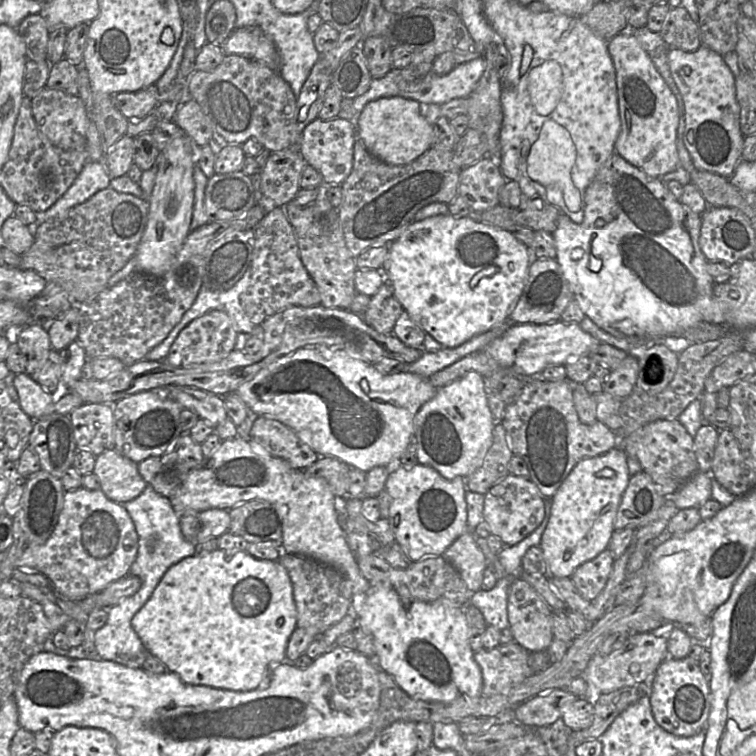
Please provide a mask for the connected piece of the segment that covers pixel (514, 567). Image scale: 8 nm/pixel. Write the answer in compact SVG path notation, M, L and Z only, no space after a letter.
M551 499L545 501L545 516L542 523L526 538L513 546L504 546L497 554L498 560L507 576L515 576L522 571L522 558L532 546L539 546L541 536L548 524L551 514Z

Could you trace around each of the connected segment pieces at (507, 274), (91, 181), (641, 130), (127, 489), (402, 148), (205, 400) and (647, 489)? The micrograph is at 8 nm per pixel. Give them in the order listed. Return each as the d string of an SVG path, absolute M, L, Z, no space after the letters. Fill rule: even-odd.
M451 214L438 215L426 218L421 221L412 222L401 233L401 235L389 245L389 253L382 268L385 280L394 289L394 294L413 322L415 322L426 334L433 337L445 348L454 348L472 337L487 332L506 321L515 308L525 287L530 264L536 260L535 255L531 255L530 250L509 231L496 228L482 221L475 221L467 217L455 217Z
M88 161L69 187L69 189L46 211L35 212L37 221L27 225L30 233L34 236L37 227L44 221L59 216L71 208L82 204L97 192L110 186L111 177L103 161Z
M617 34L607 42L612 58L618 96L620 133L615 153L652 178L679 166L676 133L679 124L677 100L647 52L632 34Z
M115 449L96 457L94 474L99 478L101 491L118 504L134 500L148 485L138 471L138 464Z
M395 96L371 101L363 108L355 125L358 140L373 156L387 164L409 164L433 145L433 127L416 100Z
M165 386L157 389L167 389L171 399L178 402L183 408L192 410L213 428L228 418L223 397L189 386Z
M641 471L631 476L617 511L614 531L648 525L657 518L667 498L658 493L646 472Z

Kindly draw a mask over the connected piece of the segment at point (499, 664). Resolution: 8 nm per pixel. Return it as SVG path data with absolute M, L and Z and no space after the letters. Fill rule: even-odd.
M516 642L475 652L483 679L482 695L503 694L533 675L528 666L529 653Z

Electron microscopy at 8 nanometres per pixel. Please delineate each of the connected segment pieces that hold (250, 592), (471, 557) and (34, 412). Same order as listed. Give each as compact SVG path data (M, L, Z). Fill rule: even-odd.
M220 548L206 555L184 558L171 566L162 577L151 597L131 620L131 626L146 650L161 660L168 671L176 673L185 683L241 692L258 688L268 667L286 662L287 645L292 633L297 628L296 623L297 609L293 597L293 585L288 571L278 560L260 560L251 556L247 551L223 551Z
M472 530L459 536L446 549L443 557L456 568L470 592L480 590L487 566Z
M25 372L15 375L13 385L19 395L22 410L33 420L41 419L44 415L53 413L53 396Z

